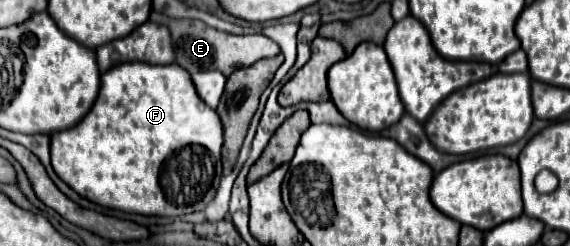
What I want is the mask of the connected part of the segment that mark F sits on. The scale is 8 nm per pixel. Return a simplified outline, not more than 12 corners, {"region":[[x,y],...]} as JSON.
{"region":[[176,63],[108,69],[50,135],[78,195],[202,211],[222,125]]}

